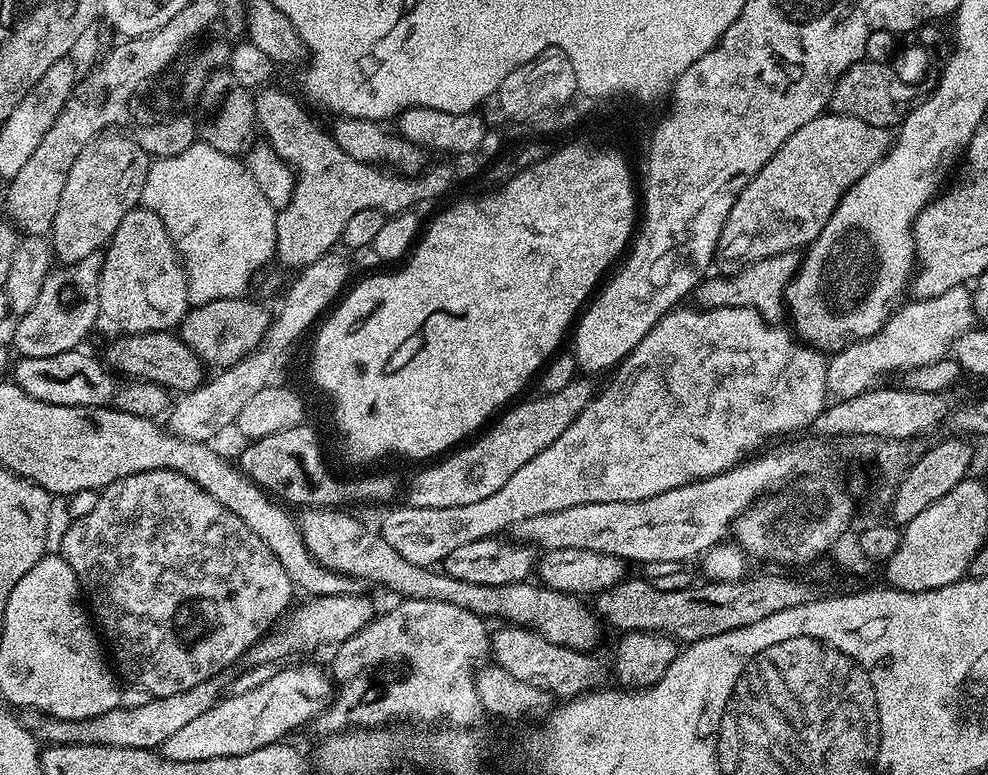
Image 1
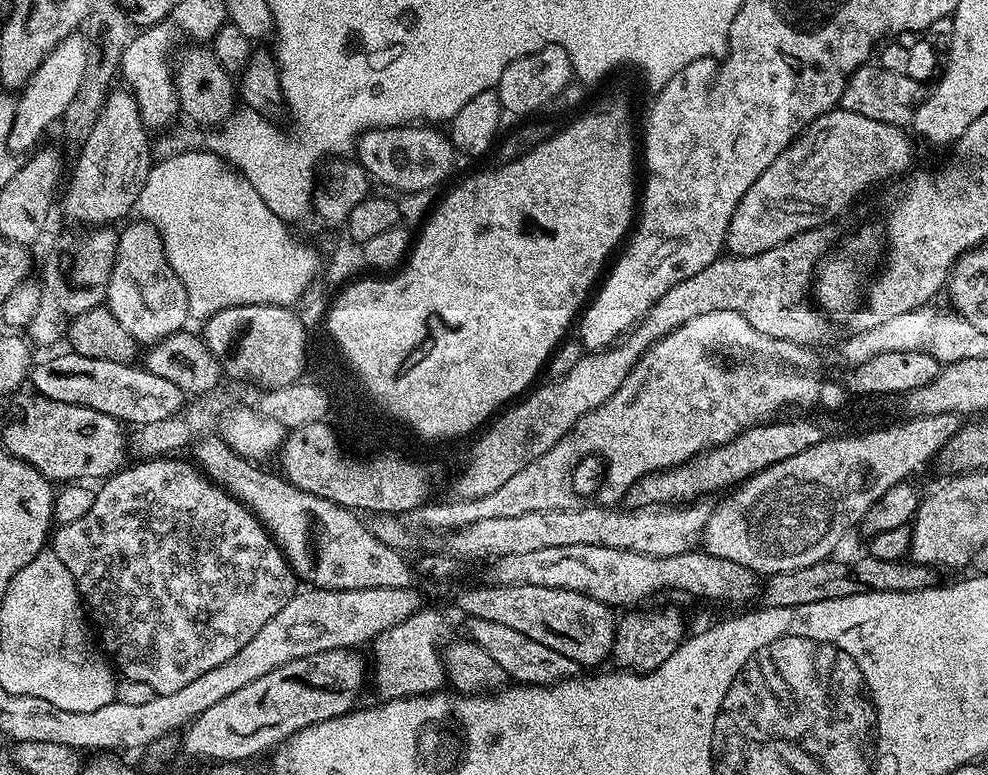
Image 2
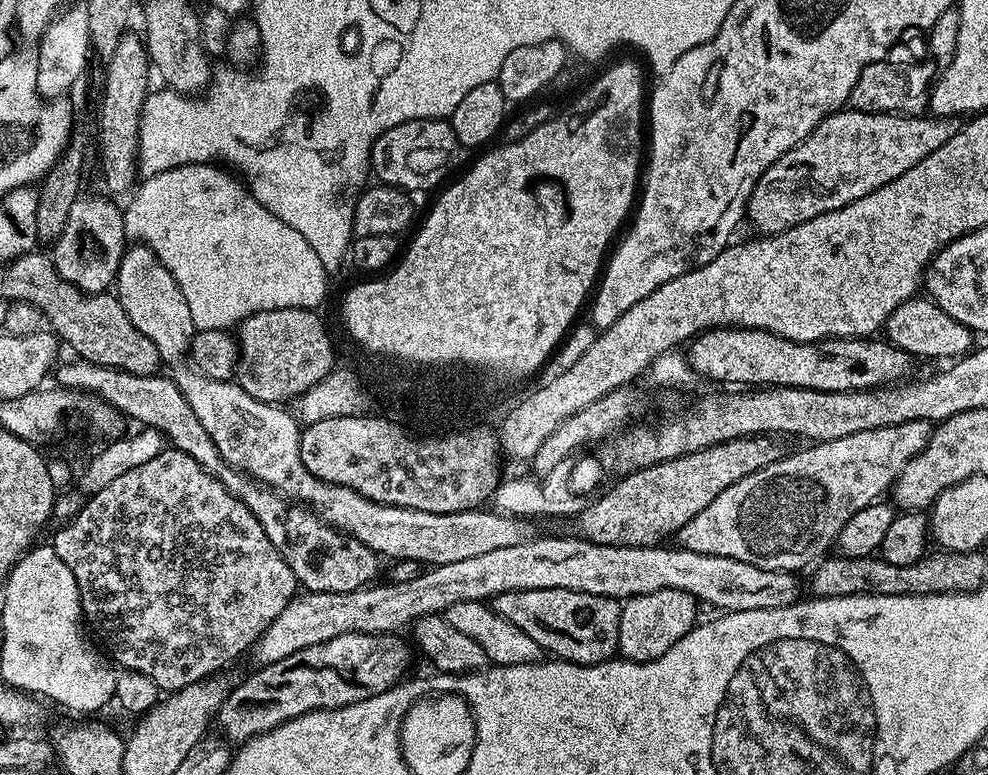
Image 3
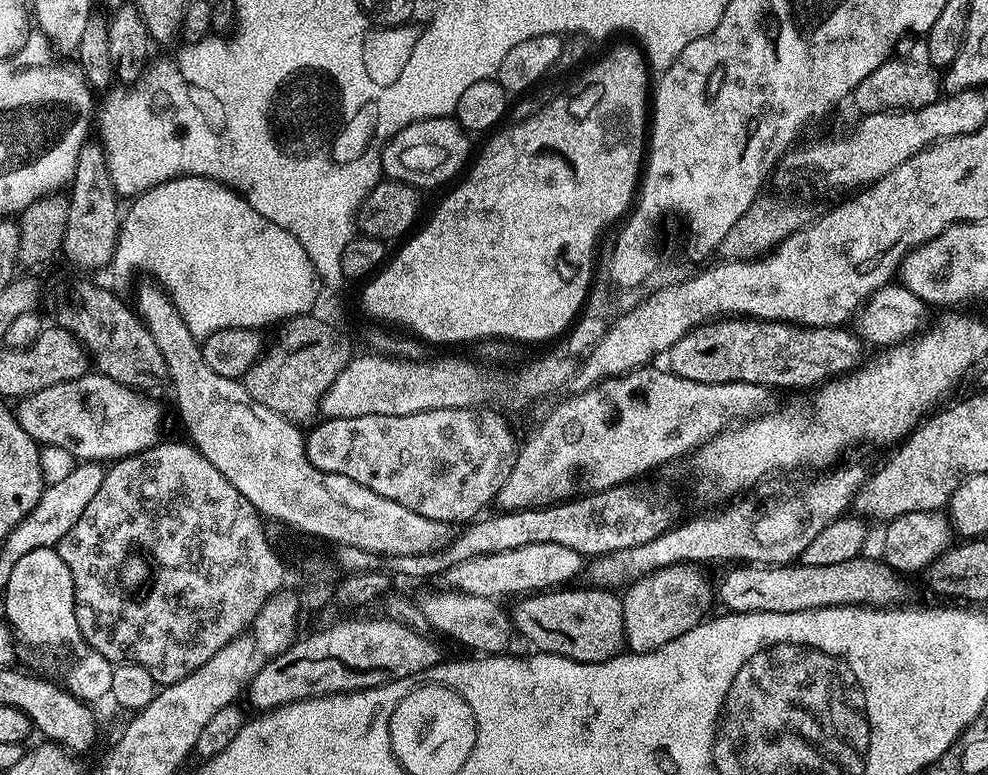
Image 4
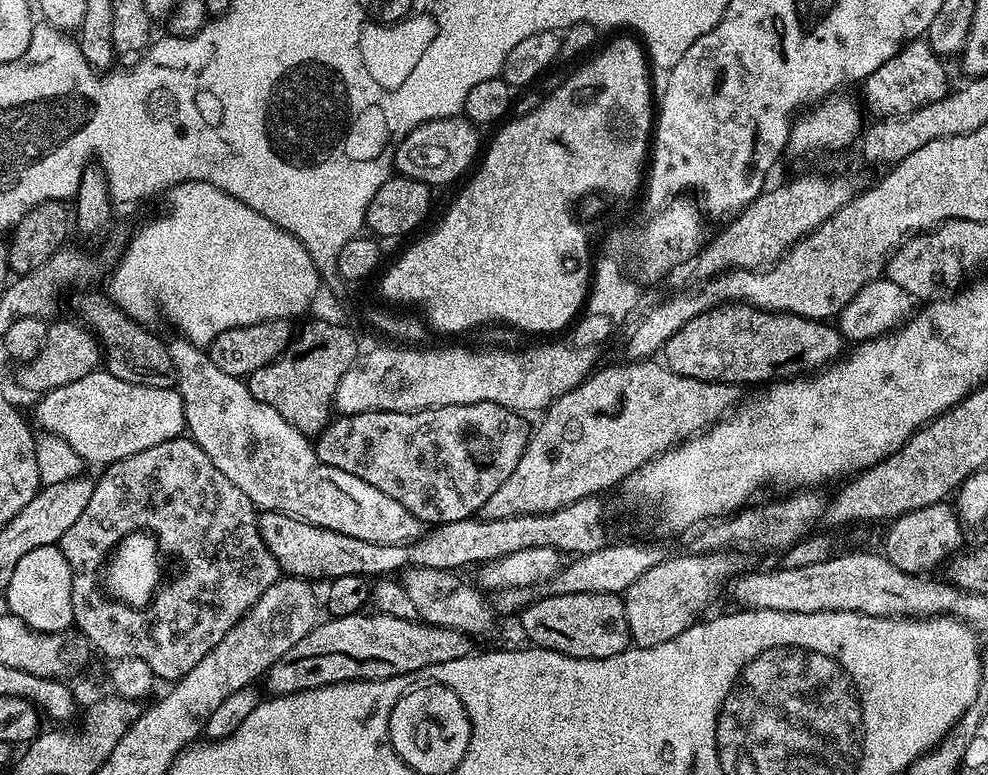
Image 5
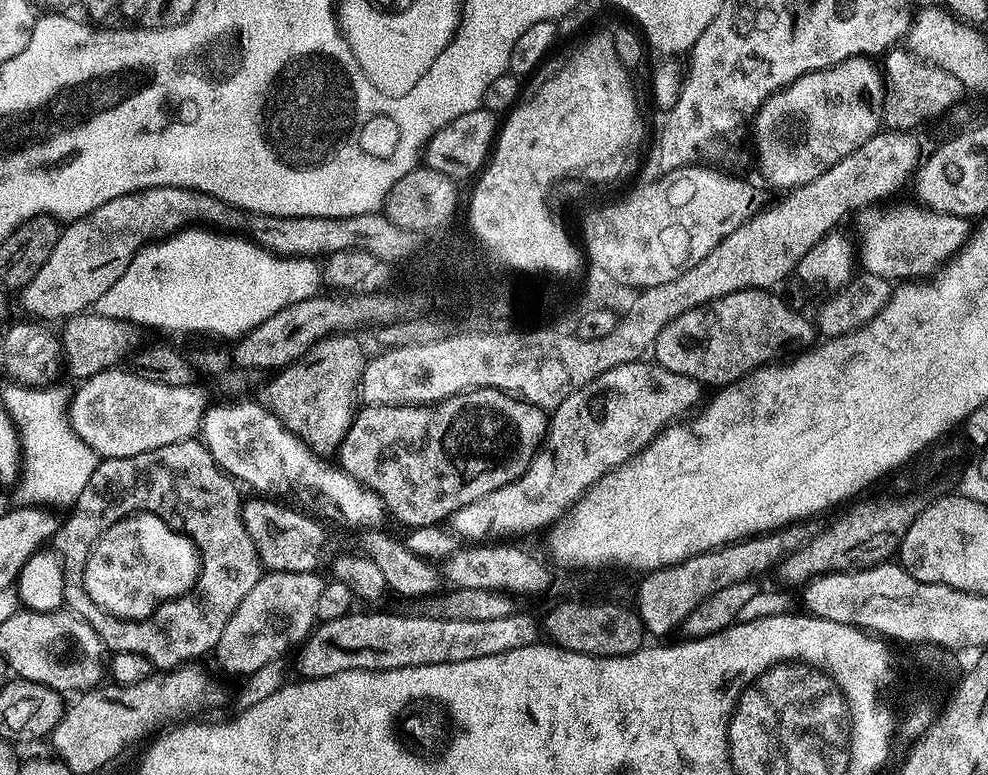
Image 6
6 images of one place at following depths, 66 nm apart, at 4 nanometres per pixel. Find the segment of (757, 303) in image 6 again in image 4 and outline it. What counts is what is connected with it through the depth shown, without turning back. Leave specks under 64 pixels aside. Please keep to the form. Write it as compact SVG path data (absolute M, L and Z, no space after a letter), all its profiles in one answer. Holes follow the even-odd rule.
M721 318L691 328L666 353L667 367L682 378L707 384L750 382L780 388L812 388L856 371L865 363L866 345L847 327L801 328L783 320Z

